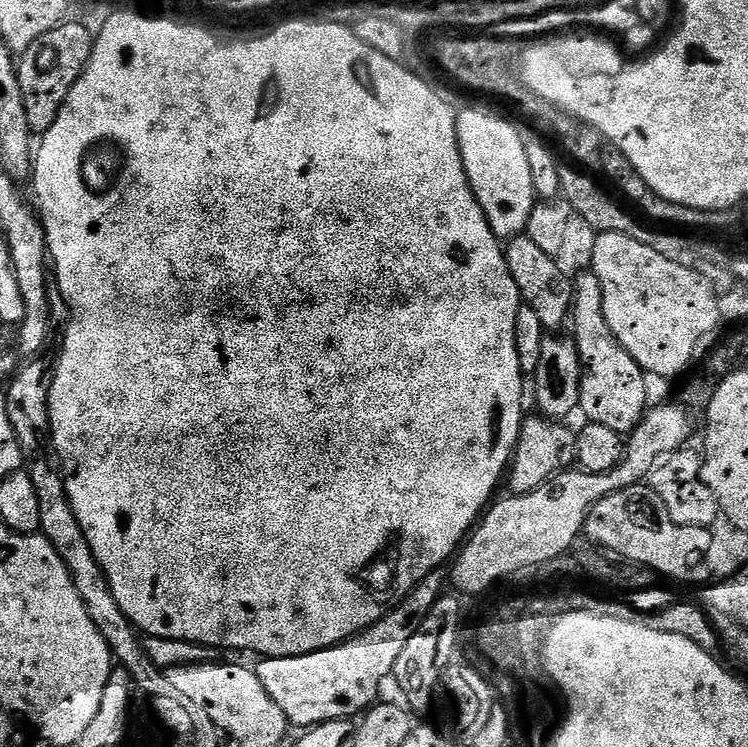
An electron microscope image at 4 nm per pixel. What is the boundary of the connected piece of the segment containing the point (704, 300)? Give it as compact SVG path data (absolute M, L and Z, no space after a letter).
M601 232L595 239L590 271L602 282L602 306L606 306L606 322L610 322L614 338L622 342L630 358L634 358L645 373L653 377L682 375L691 366L696 351L720 328L722 304L714 290L692 266L674 262L658 254L658 250L642 246L642 242L634 242L634 238L626 238L624 232Z

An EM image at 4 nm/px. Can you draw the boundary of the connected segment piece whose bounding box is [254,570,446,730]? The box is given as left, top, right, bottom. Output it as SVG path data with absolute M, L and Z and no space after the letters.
M434 571L418 582L418 586L414 586L414 590L410 590L410 594L406 594L406 598L378 623L352 639L301 656L265 656L259 661L260 665L255 665L256 676L293 729L307 730L317 724L359 717L377 703L379 696L376 695L384 679L393 675L395 662L406 642L414 637L414 632L422 626L431 608L445 592L445 573Z

